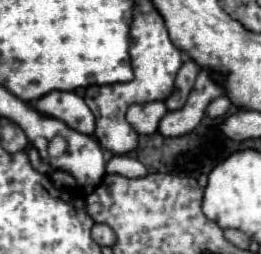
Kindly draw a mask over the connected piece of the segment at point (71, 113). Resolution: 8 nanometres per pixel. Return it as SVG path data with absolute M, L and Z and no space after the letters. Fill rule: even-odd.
M49 92L47 96L37 100L35 110L65 122L69 128L81 134L93 134L95 130L91 110L83 102L83 98L77 96L75 92Z

